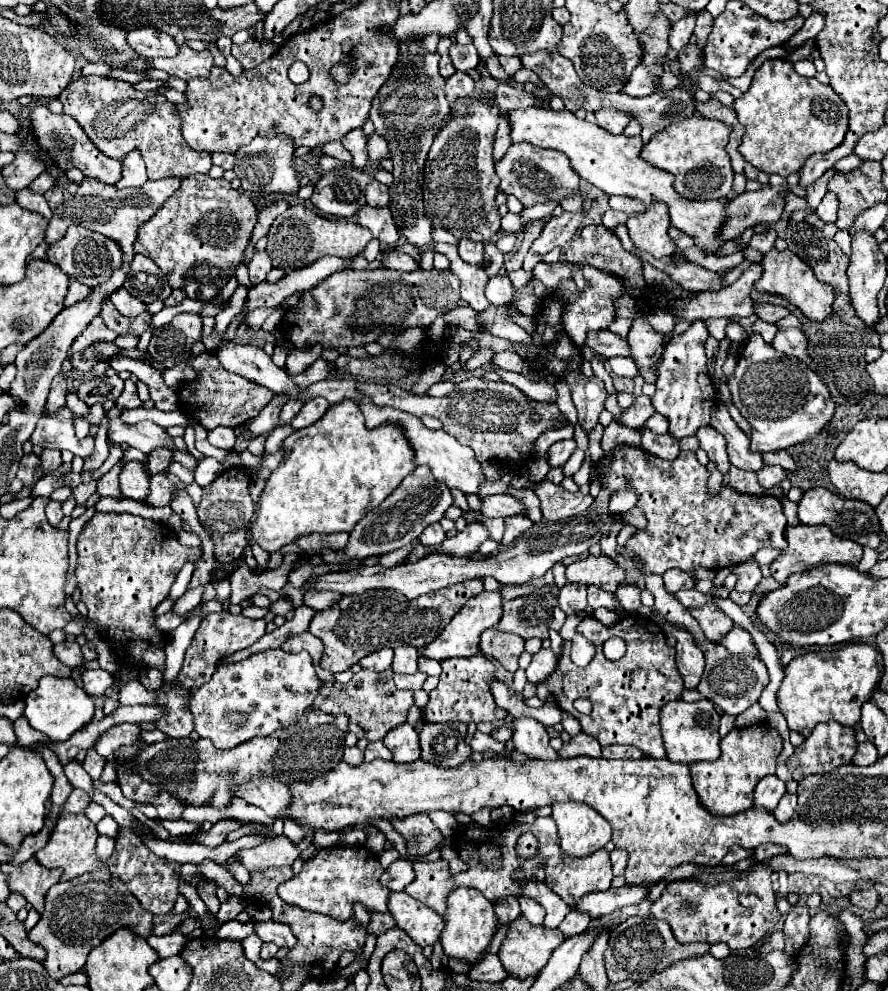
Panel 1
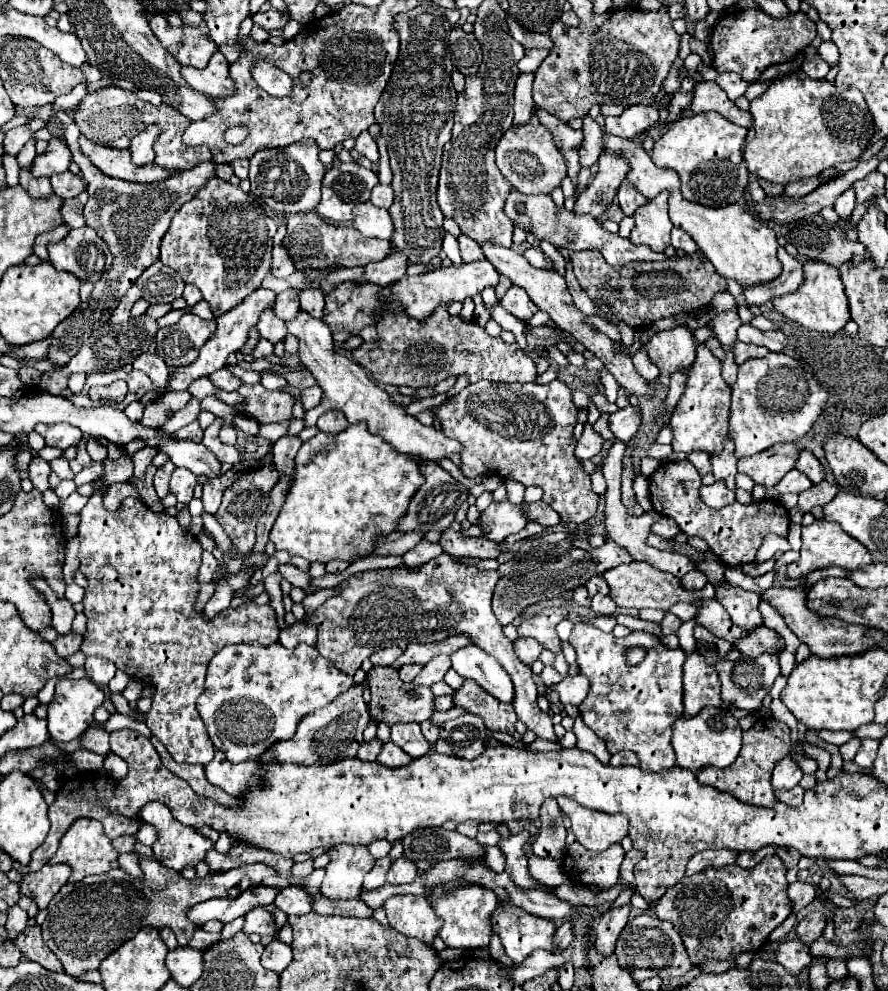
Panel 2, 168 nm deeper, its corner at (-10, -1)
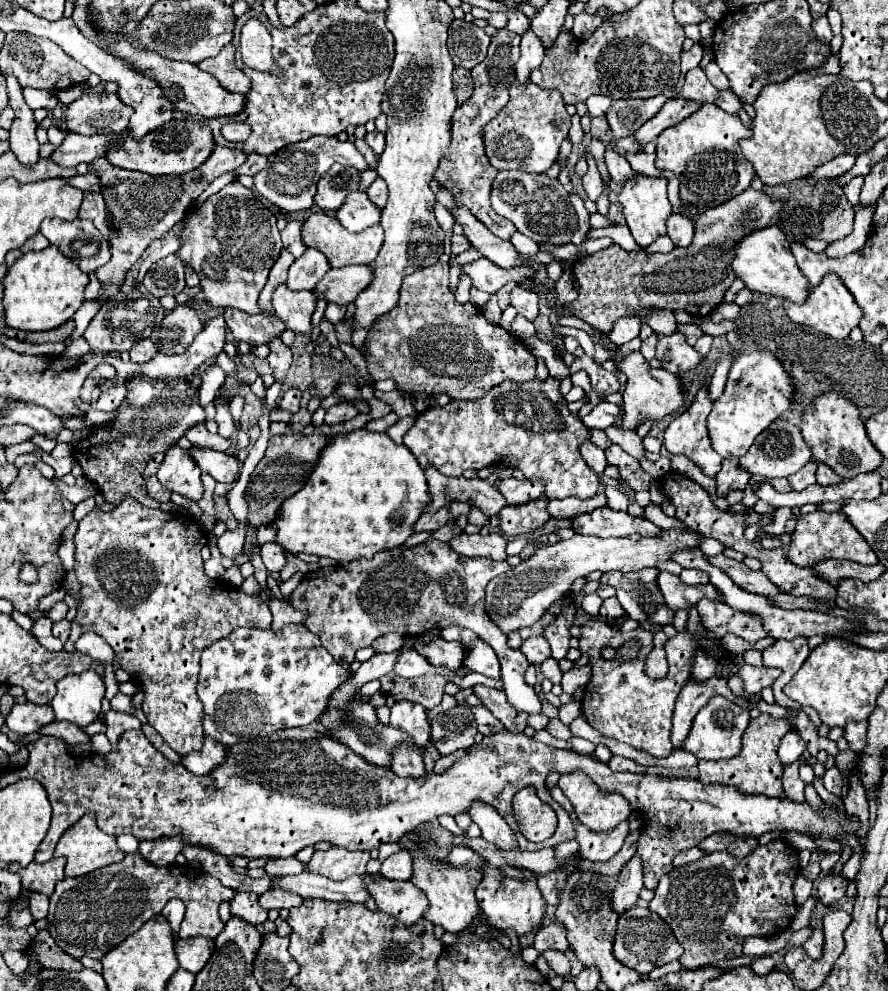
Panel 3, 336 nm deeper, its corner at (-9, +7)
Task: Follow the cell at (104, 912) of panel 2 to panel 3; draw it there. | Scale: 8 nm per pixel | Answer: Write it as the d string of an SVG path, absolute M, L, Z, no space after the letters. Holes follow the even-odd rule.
M130 852L130 854L126 854L126 858L122 862L114 864L114 866L94 870L86 876L60 880L56 884L54 894L50 896L50 910L48 910L46 920L48 920L50 936L54 938L56 946L62 948L66 954L70 954L78 960L82 956L100 960L106 952L110 952L114 946L118 946L122 940L126 940L130 934L134 934L146 920L150 920L150 916L158 916L170 898L180 898L186 906L184 922L180 926L180 938L194 938L194 936L216 938L224 928L222 920L218 918L218 906L220 906L220 902L224 902L232 896L234 896L234 890L222 886L222 882L218 878L206 874L200 868L180 866L180 864L158 868L158 866L150 866L150 862L146 862L146 858L142 858L142 854Z

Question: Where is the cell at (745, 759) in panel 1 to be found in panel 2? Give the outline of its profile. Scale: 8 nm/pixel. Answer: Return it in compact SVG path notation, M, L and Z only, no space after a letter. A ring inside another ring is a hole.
M757 720L749 730L743 732L743 748L739 758L727 768L705 766L697 772L697 780L707 786L715 786L717 790L735 794L741 802L753 806L773 806L777 802L775 790L771 786L771 772L783 754L789 754L789 726L779 720Z

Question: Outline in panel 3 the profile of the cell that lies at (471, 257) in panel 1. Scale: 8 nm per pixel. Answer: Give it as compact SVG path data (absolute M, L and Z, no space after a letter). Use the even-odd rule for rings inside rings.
M454 234L452 236L452 254L462 254L462 252L466 252L470 248L472 246L470 246L470 242L468 242L468 238L464 234Z

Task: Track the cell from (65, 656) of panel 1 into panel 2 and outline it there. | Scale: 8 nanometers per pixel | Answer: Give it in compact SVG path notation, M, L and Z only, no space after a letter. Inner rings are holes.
M67 632L67 634L59 634L55 640L53 640L53 648L55 652L61 656L61 658L67 658L71 654L75 654L79 648L81 648L81 642L83 638L75 632Z

